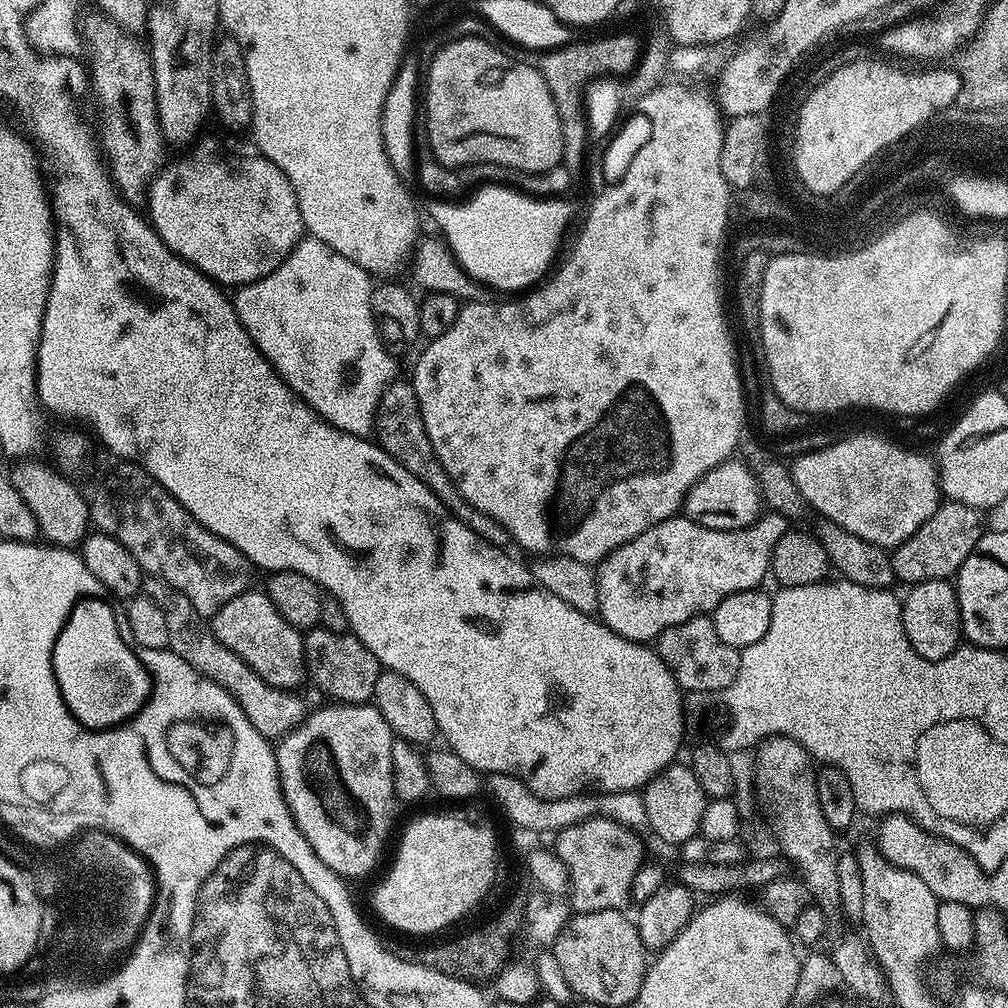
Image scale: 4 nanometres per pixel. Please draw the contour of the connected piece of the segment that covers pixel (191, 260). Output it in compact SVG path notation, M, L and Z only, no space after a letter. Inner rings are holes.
M203 140L189 156L165 163L153 178L146 201L147 219L167 248L217 284L253 284L275 270L305 239L294 186L263 156L253 154L241 160L219 156L219 146Z

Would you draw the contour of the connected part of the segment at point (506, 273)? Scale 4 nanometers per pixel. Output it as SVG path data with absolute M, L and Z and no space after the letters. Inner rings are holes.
M504 185L479 188L462 201L434 200L427 208L440 225L445 243L465 272L491 289L517 292L533 287L549 273L550 264L574 214L574 206L568 198L527 196Z

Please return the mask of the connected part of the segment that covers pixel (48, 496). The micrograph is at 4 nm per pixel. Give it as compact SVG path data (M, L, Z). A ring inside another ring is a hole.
M32 458L17 459L20 461L10 471L14 490L18 490L18 494L22 494L22 502L30 506L30 514L34 514L39 535L49 545L75 549L90 531L89 501L70 481L63 480L59 471L51 472L42 461L28 459Z

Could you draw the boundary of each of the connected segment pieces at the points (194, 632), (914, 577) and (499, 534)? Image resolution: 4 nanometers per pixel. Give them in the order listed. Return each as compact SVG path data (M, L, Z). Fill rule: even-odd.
M148 576L145 579L142 592L160 607L164 632L168 635L166 644L171 652L178 654L182 662L198 670L200 676L210 678L210 682L222 686L226 694L234 697L238 706L242 706L242 714L250 718L250 726L254 726L258 734L262 734L270 742L276 742L304 721L310 711L310 705L302 697L296 696L300 694L287 688L270 686L265 680L258 678L258 674L254 674L254 670L250 670L250 666L246 666L246 662L242 662L242 658L238 658L234 650L226 650L226 646L222 646L222 642L218 642L218 638L213 634L209 621L199 616L194 606L190 606L190 598L186 598L186 594L174 590L157 576Z
M955 502L941 503L940 509L932 515L910 538L906 538L891 553L892 569L897 581L904 586L930 582L931 580L948 580L959 572L962 562L970 558L974 546L983 538L986 531L985 513L974 506Z
M397 379L389 384L388 389L382 394L380 405L376 411L374 440L386 454L390 454L390 458L394 458L402 466L406 466L406 470L410 470L410 474L414 474L414 478L418 478L418 482L425 484L439 498L442 506L446 506L446 510L450 510L452 516L457 516L463 524L470 526L470 530L474 530L474 534L478 534L478 538L490 542L490 546L495 548L507 549L509 547L508 531L498 522L494 522L494 518L482 514L482 510L470 506L470 502L466 502L466 498L462 498L462 494L446 474L442 462L434 454L434 446L430 446L430 438L426 434L426 426L422 422L422 410L418 406L418 394L407 379Z

